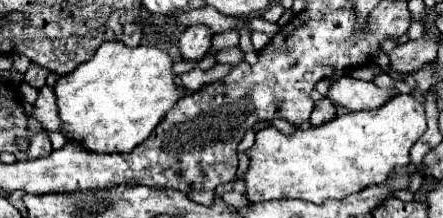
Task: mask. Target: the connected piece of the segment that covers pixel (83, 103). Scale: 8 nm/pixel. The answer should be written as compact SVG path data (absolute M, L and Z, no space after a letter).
M105 42L89 62L61 76L53 92L65 130L69 130L83 148L107 154L131 152L149 138L165 114L183 98L179 92L191 94L185 86L175 84L175 78L173 58L167 52L147 46L129 48L123 42Z

